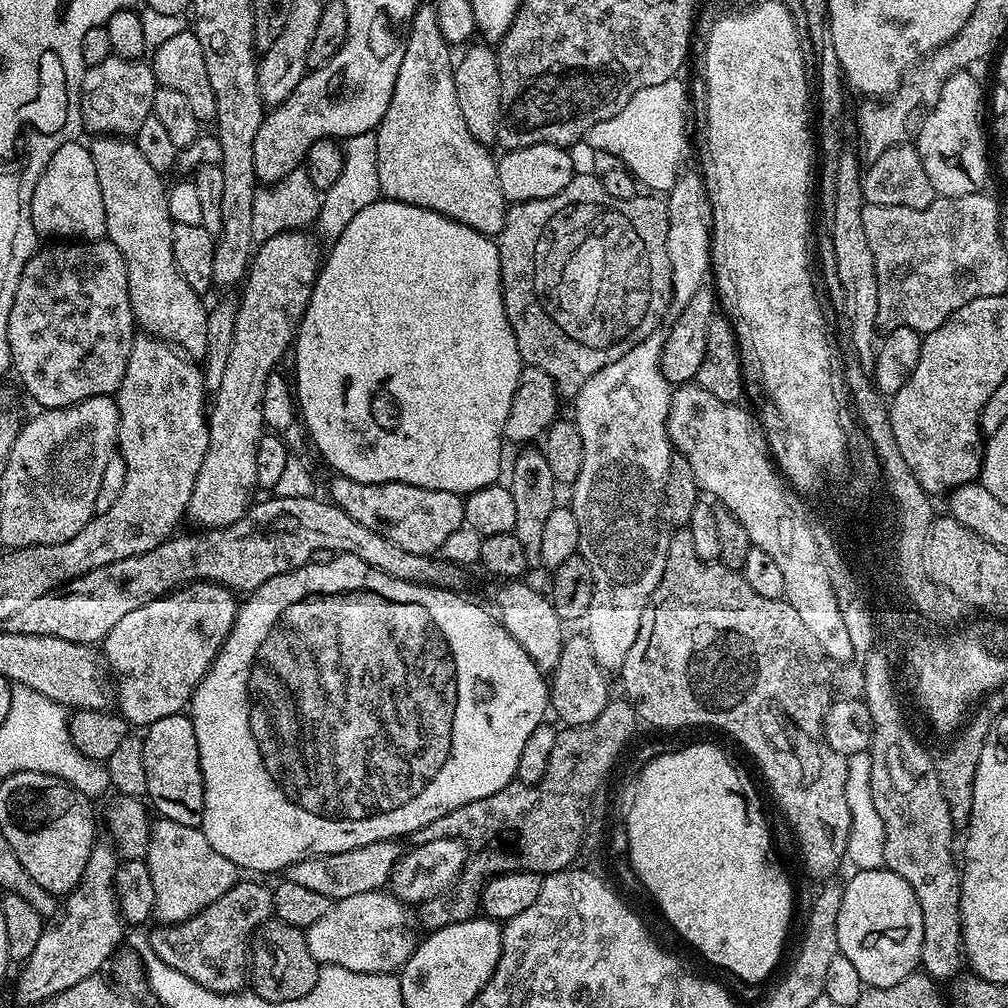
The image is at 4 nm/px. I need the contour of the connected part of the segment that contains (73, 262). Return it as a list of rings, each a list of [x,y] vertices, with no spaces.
[[[90,240],[87,242],[52,242],[49,248],[37,247],[32,256],[24,264],[24,269],[18,282],[18,290],[14,290],[12,309],[8,319],[8,345],[12,355],[11,371],[16,371],[20,384],[40,403],[41,409],[69,408],[86,398],[95,396],[112,396],[120,387],[122,378],[126,374],[126,362],[130,362],[130,346],[138,334],[136,317],[132,315],[132,303],[130,302],[130,290],[128,289],[128,275],[126,274],[126,262],[112,241]]]

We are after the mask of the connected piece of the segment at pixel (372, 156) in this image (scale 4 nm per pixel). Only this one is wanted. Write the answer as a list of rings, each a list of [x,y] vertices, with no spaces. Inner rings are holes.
[[[375,131],[349,136],[343,141],[342,147],[344,149],[342,174],[338,174],[338,182],[334,182],[334,186],[330,186],[328,191],[323,193],[320,215],[314,223],[314,230],[317,232],[315,235],[321,241],[325,240],[324,242],[337,240],[342,234],[342,230],[346,230],[346,226],[350,226],[350,218],[354,218],[354,214],[358,214],[358,210],[366,210],[366,206],[370,206],[382,196],[378,182]]]

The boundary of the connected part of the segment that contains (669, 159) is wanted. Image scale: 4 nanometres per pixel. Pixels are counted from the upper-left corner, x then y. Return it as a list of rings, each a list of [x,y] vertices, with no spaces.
[[[677,78],[661,82],[658,86],[646,86],[646,90],[638,90],[614,118],[606,118],[606,122],[598,122],[588,131],[586,144],[605,152],[608,156],[617,156],[619,163],[627,168],[645,189],[656,194],[666,194],[674,186],[674,182],[682,174],[680,163],[684,160],[684,107],[688,104],[688,96],[684,93],[683,79]]]

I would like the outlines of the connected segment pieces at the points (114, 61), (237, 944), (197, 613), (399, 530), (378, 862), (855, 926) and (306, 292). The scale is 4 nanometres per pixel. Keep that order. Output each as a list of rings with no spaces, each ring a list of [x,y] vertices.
[[[110,55],[102,62],[85,67],[84,81],[80,87],[80,109],[84,119],[84,128],[92,131],[92,134],[135,137],[138,126],[142,126],[142,122],[146,122],[146,118],[152,114],[157,87],[152,65],[143,59],[127,60],[121,56]]]
[[[241,879],[218,902],[194,914],[181,924],[156,926],[150,937],[154,954],[168,966],[182,970],[200,986],[211,992],[235,994],[245,987],[246,969],[250,964],[250,941],[273,919],[272,888],[259,884],[259,879]]]
[[[198,580],[126,614],[126,618],[122,618],[122,622],[118,622],[102,642],[102,656],[107,667],[120,675],[120,681],[114,684],[115,699],[116,696],[120,699],[119,715],[132,726],[147,726],[158,722],[158,718],[181,715],[220,653],[220,647],[234,626],[237,611],[238,596],[231,588],[223,588],[209,580]]]
[[[339,474],[331,477],[328,484],[328,492],[331,503],[338,505],[354,522],[362,522],[370,530],[390,538],[390,542],[398,542],[402,550],[410,550],[414,554],[432,556],[439,553],[442,542],[446,542],[449,534],[454,530],[465,527],[464,522],[464,496],[458,492],[446,490],[426,490],[422,486],[410,486],[409,484],[359,484],[350,478]]]
[[[379,840],[354,850],[342,850],[329,856],[307,856],[286,869],[286,879],[297,886],[307,886],[317,894],[326,894],[330,901],[351,898],[353,894],[381,891],[391,881],[392,871],[402,855],[396,840]]]
[[[889,868],[856,870],[848,880],[848,888],[842,891],[842,910],[838,910],[838,946],[840,955],[850,958],[850,963],[858,969],[862,982],[868,988],[885,988],[902,982],[911,972],[920,968],[922,954],[922,910],[914,890],[906,878],[898,878]]]
[[[304,230],[278,234],[269,241],[261,243],[255,249],[250,261],[248,275],[243,281],[244,297],[239,297],[234,322],[234,346],[230,349],[230,359],[226,361],[226,370],[222,373],[222,386],[214,393],[208,417],[208,449],[206,458],[202,458],[202,470],[198,470],[198,478],[194,482],[194,494],[190,494],[187,519],[201,524],[201,529],[225,528],[246,510],[252,507],[258,487],[255,480],[255,454],[260,437],[265,435],[266,425],[262,418],[262,394],[266,386],[266,378],[277,371],[280,359],[289,355],[294,344],[297,327],[304,317],[306,306],[310,302],[312,285],[316,283],[316,275],[322,267],[322,248],[311,235]]]

